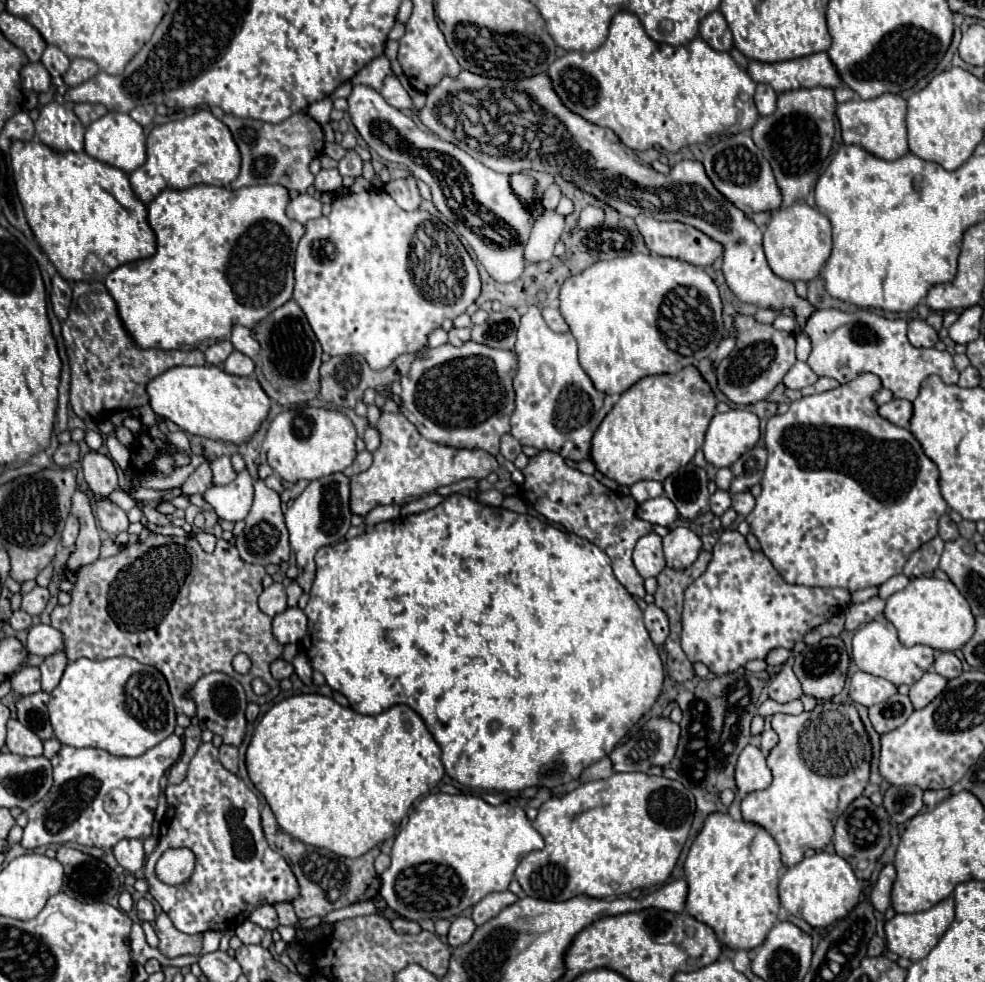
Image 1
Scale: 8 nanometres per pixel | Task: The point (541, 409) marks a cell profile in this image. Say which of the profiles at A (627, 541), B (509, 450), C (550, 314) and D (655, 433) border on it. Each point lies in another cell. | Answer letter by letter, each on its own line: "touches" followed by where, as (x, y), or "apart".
A: touches (554, 452)
B: touches (516, 439)
C: touches (553, 329)
D: touches (597, 428)

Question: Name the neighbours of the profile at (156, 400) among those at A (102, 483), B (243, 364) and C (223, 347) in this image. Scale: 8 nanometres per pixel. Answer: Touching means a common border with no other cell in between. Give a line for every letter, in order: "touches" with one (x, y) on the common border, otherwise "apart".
A: apart
B: touches (235, 375)
C: touches (213, 364)

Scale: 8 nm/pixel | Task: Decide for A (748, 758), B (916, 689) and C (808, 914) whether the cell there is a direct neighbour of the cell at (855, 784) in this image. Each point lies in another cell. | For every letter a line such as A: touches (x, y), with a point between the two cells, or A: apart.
A: touches (769, 784)
B: apart
C: touches (795, 864)

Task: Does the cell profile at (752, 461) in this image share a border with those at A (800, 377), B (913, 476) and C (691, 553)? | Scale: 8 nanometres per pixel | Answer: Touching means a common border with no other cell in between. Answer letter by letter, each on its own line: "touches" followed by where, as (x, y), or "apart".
A: apart
B: touches (765, 464)
C: apart

